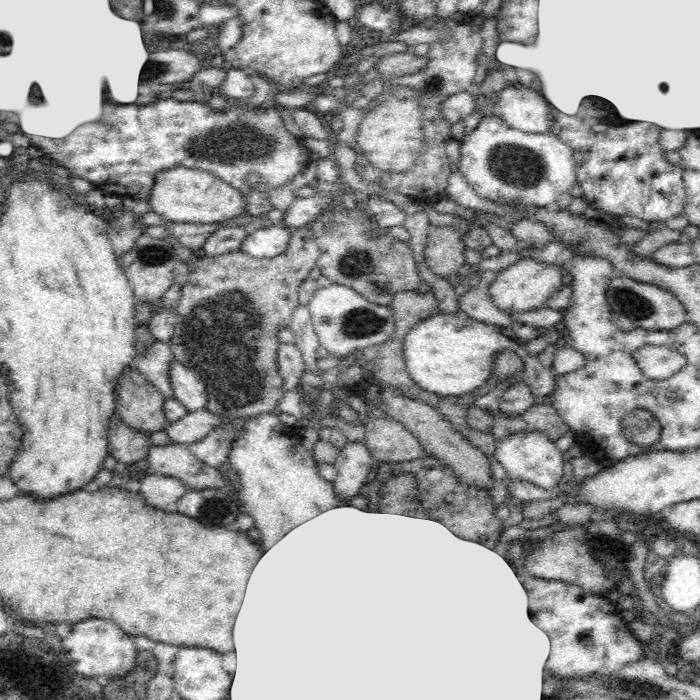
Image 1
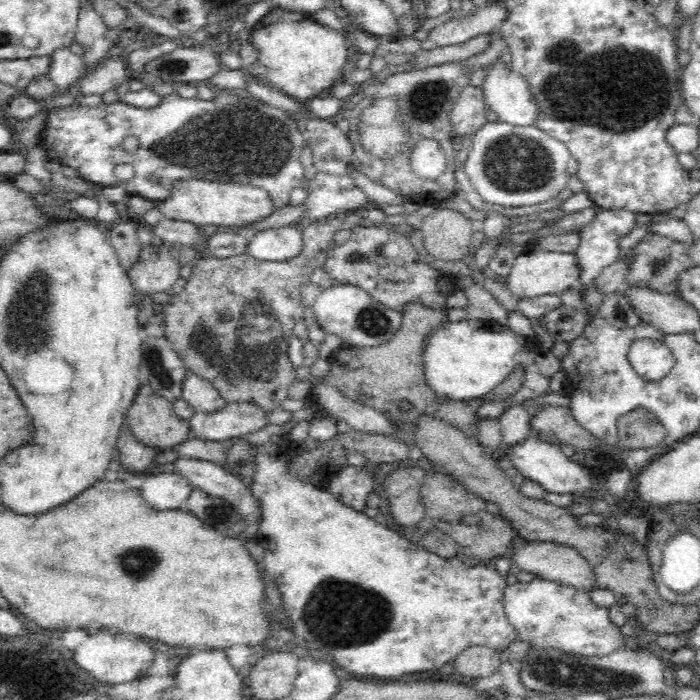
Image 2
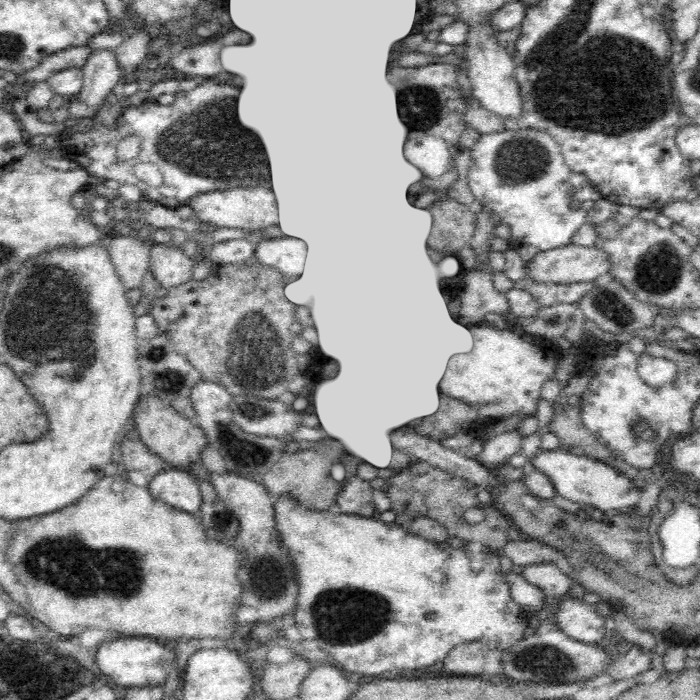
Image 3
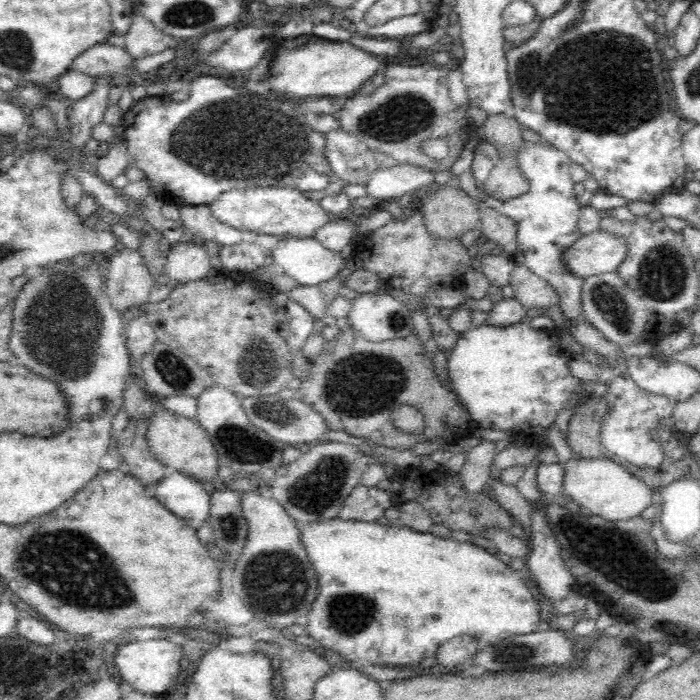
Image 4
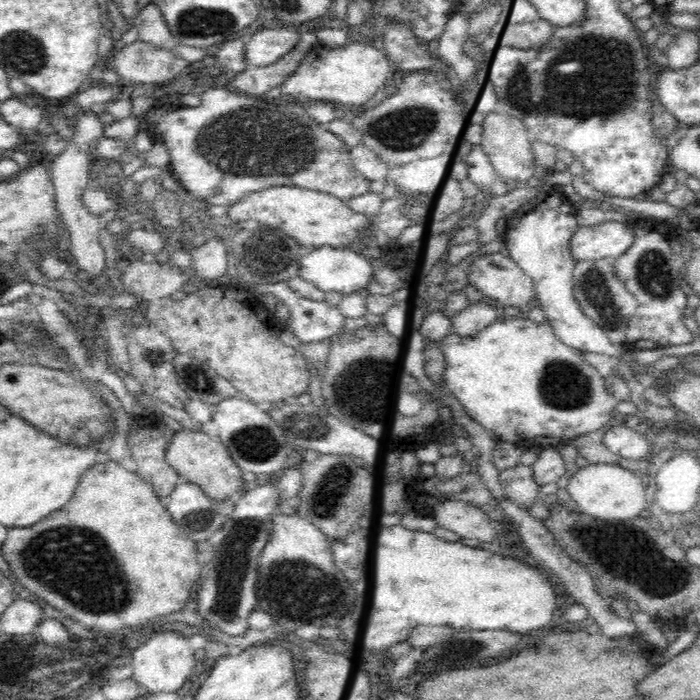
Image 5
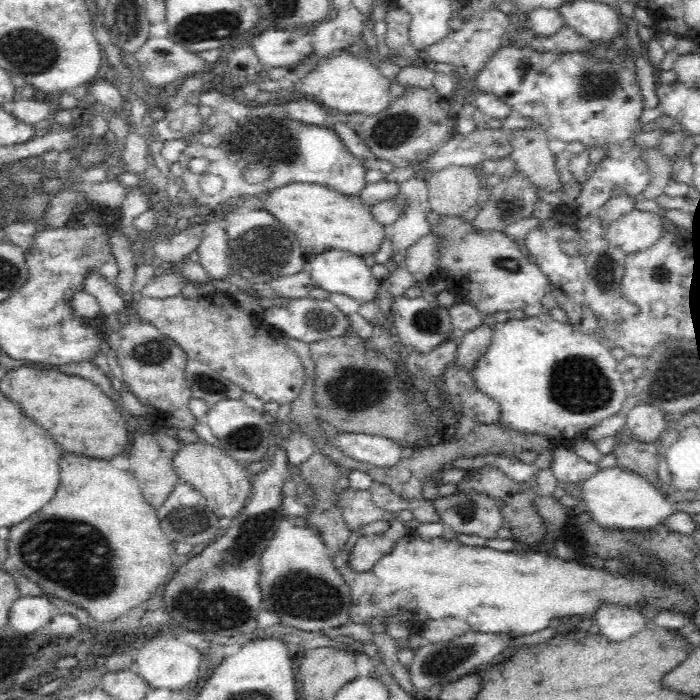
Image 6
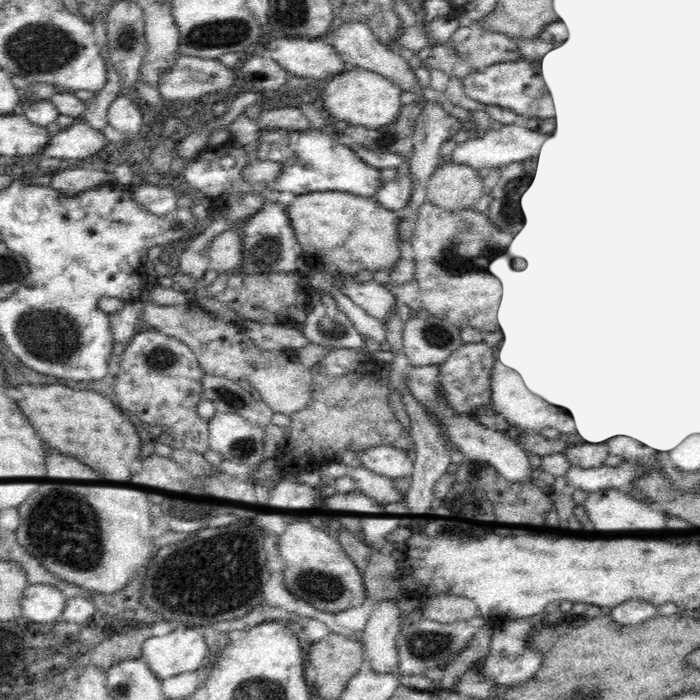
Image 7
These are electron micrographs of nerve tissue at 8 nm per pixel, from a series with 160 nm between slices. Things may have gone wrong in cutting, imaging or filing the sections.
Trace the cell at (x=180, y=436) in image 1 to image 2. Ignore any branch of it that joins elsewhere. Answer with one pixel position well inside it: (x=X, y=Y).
(x=233, y=420)

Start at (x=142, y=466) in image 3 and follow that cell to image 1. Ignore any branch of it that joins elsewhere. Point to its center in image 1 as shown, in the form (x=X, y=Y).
(x=127, y=445)

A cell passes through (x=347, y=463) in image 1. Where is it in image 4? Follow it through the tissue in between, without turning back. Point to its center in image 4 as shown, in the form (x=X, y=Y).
(x=359, y=507)

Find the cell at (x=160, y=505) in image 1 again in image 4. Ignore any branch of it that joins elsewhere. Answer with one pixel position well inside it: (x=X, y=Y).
(x=187, y=499)

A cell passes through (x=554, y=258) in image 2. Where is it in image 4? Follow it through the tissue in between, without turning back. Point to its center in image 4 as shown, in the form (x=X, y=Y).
(x=595, y=253)

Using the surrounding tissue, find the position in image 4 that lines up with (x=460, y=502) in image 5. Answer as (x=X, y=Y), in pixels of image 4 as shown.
(x=476, y=506)

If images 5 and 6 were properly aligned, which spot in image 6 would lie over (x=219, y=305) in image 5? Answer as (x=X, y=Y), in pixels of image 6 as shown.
(x=212, y=303)

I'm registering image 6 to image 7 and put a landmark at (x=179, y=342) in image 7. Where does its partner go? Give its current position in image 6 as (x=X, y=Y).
(x=179, y=335)

